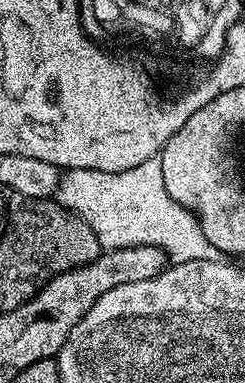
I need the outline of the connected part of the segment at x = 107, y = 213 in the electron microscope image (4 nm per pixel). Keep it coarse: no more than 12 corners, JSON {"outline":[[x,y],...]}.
{"outline":[[68,169],[54,200],[104,250],[161,247],[218,261],[199,220],[161,179],[129,171]]}

